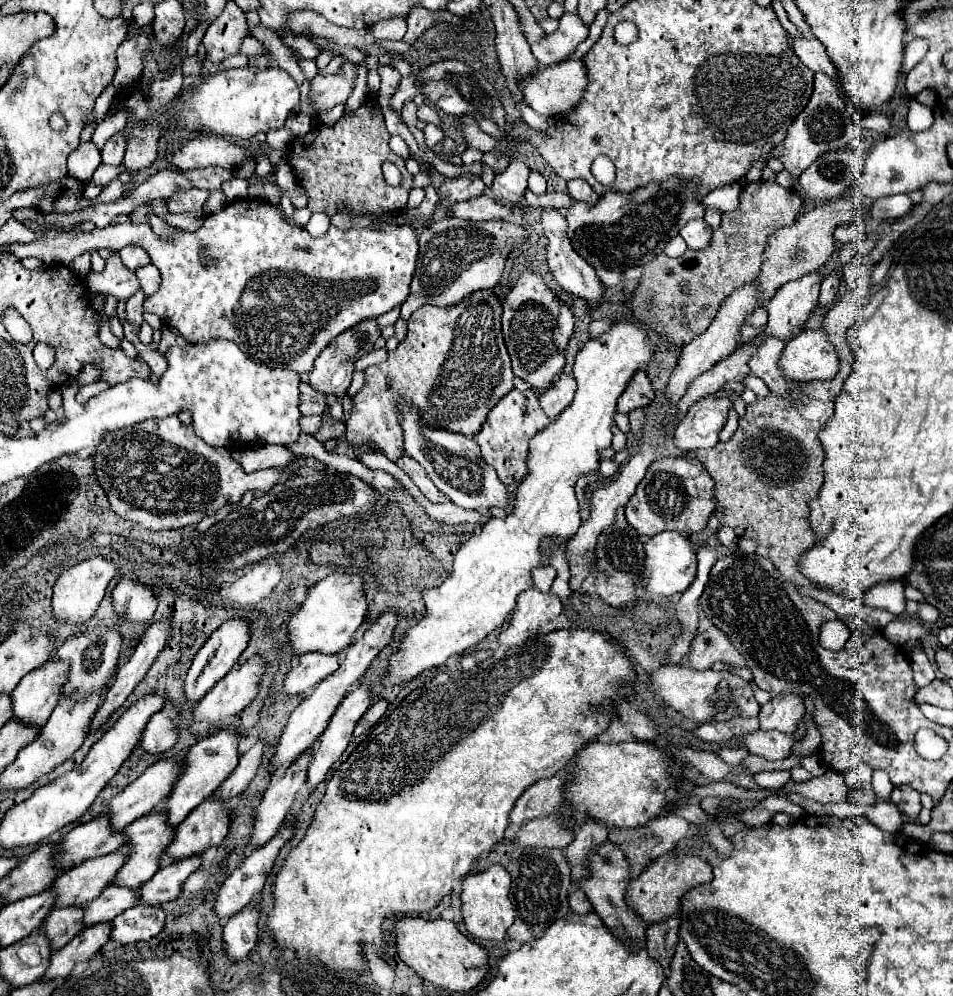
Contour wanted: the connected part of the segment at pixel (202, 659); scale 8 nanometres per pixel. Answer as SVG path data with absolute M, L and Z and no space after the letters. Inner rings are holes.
M228 620L228 622L224 622L206 640L206 644L198 650L198 654L194 656L194 662L192 662L192 666L188 670L188 676L186 676L186 682L184 682L186 700L192 702L192 704L202 700L202 696L206 696L206 692L232 670L232 666L236 664L238 656L244 652L248 640L250 640L248 638L248 622L244 622L244 620Z

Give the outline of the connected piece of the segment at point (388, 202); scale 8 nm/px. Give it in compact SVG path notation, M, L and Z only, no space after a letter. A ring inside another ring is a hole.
M362 104L356 112L342 116L334 126L318 126L306 136L292 140L288 160L294 168L296 180L308 190L308 208L312 212L336 214L338 204L362 214L398 212L406 206L412 188L412 174L406 170L404 160L388 146L390 134L386 132L384 118L372 114L370 104ZM390 160L402 172L402 184L392 188L384 182L382 164Z

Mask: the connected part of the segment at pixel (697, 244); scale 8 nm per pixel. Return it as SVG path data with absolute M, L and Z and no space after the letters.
M690 220L682 230L680 236L686 240L690 250L704 250L710 244L712 228L704 220Z

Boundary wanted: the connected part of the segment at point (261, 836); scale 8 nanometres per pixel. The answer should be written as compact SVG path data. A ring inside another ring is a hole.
M306 750L280 778L276 778L262 796L262 802L254 816L252 836L248 850L258 850L280 830L286 814L290 812L300 786L306 782L306 770L310 764L310 750Z

